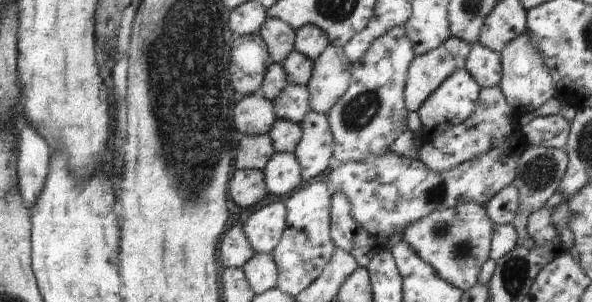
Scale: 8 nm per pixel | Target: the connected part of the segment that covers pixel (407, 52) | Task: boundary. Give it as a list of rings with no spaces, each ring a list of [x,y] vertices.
[[[403,26],[394,27],[375,39],[367,53],[357,63],[352,63],[351,85],[328,113],[335,164],[373,161],[371,157],[385,155],[395,139],[407,130],[404,87],[409,65],[415,57]]]

